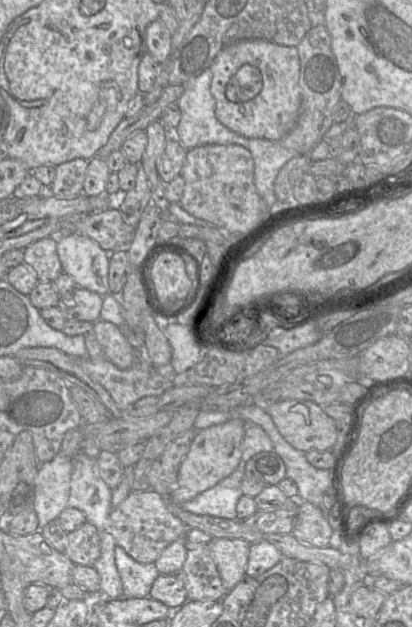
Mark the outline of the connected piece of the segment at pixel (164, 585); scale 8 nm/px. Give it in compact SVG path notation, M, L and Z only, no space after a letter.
M183 572L159 575L152 585L149 597L172 611L179 609L188 601Z

